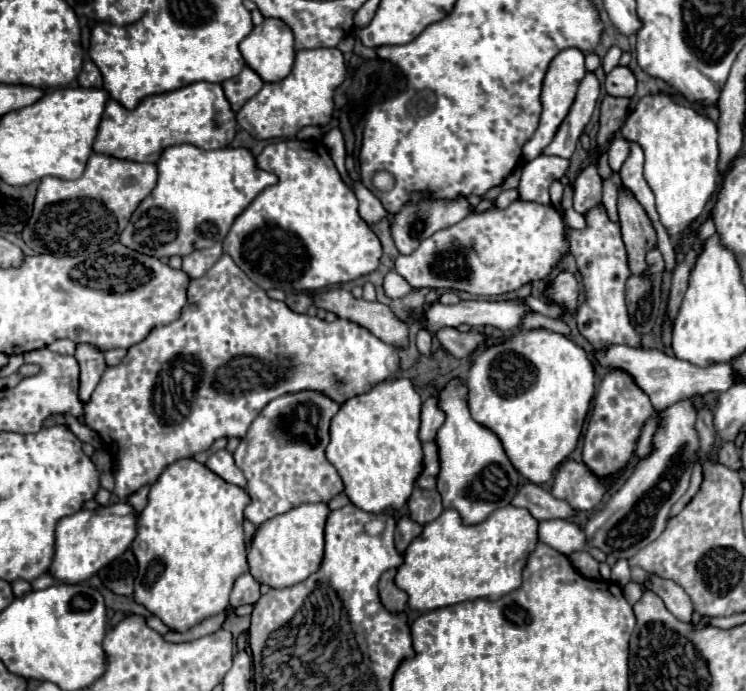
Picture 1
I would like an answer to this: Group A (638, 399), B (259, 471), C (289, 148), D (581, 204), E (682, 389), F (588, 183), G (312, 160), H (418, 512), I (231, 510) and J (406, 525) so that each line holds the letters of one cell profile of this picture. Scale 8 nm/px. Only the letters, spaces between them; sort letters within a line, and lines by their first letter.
A
B
C G
D F
E
H
I
J

